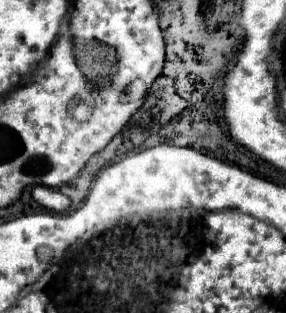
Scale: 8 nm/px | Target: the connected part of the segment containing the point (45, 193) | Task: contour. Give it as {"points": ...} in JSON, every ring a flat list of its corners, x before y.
{"points":[[34,186,32,188,32,198,42,204,44,208,50,208,54,212,64,212,68,206,70,206,70,200,68,196,64,196,62,192,58,190,52,190,52,188,46,188,46,186]]}

